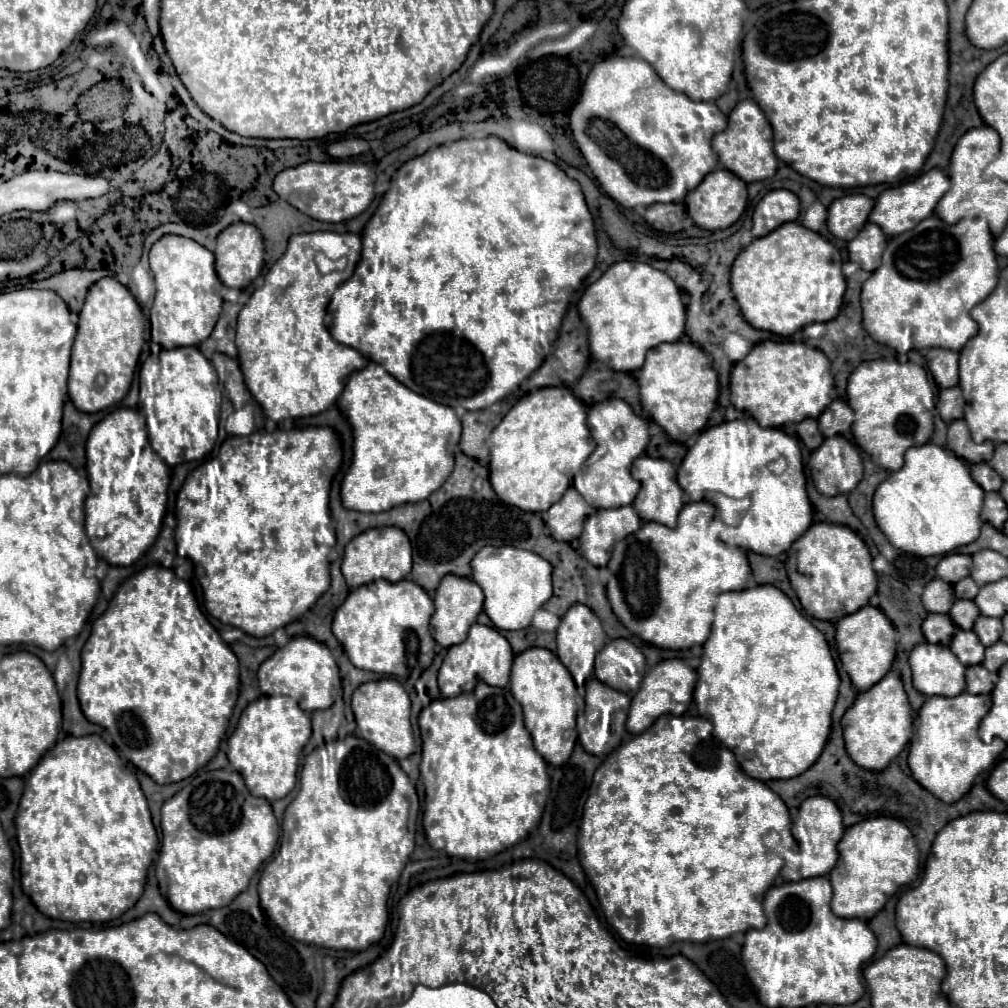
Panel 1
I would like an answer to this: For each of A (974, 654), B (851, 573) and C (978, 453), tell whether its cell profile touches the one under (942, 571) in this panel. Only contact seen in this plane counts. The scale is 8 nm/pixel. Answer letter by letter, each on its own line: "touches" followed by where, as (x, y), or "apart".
A: apart
B: apart
C: apart

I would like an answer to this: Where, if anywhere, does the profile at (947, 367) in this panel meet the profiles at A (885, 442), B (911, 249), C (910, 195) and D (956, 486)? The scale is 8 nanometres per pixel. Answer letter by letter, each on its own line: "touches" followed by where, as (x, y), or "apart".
A: touches (930, 376)
B: touches (941, 347)
C: apart
D: apart

